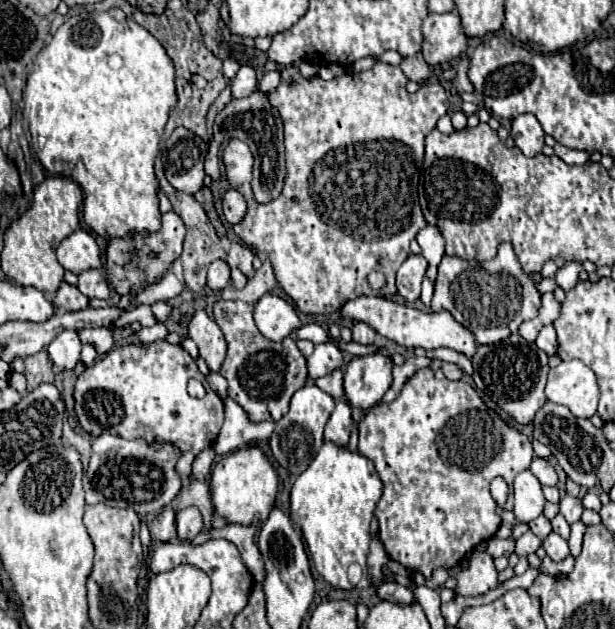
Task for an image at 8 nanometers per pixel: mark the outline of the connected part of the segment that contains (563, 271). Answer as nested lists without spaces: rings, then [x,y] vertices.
[[[567,262],[563,268],[559,268],[557,276],[555,276],[555,282],[559,288],[563,288],[565,292],[569,292],[577,280],[579,280],[579,272],[581,272],[581,264],[579,262]]]

